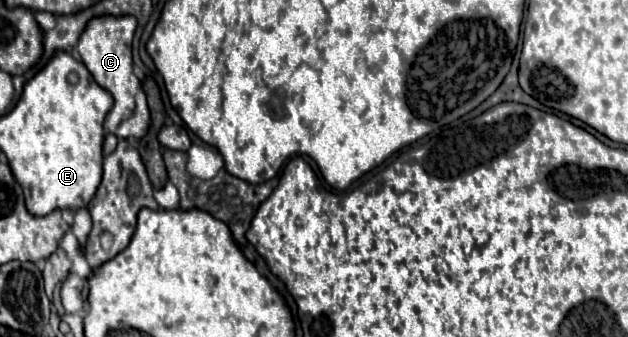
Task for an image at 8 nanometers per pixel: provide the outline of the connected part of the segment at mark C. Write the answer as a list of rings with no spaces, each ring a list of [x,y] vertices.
[[[102,16],[90,20],[80,36],[78,52],[84,66],[90,70],[92,78],[112,94],[114,108],[108,112],[104,128],[118,138],[140,140],[150,128],[150,110],[146,104],[146,94],[140,80],[132,72],[132,36],[136,32],[134,16]]]

